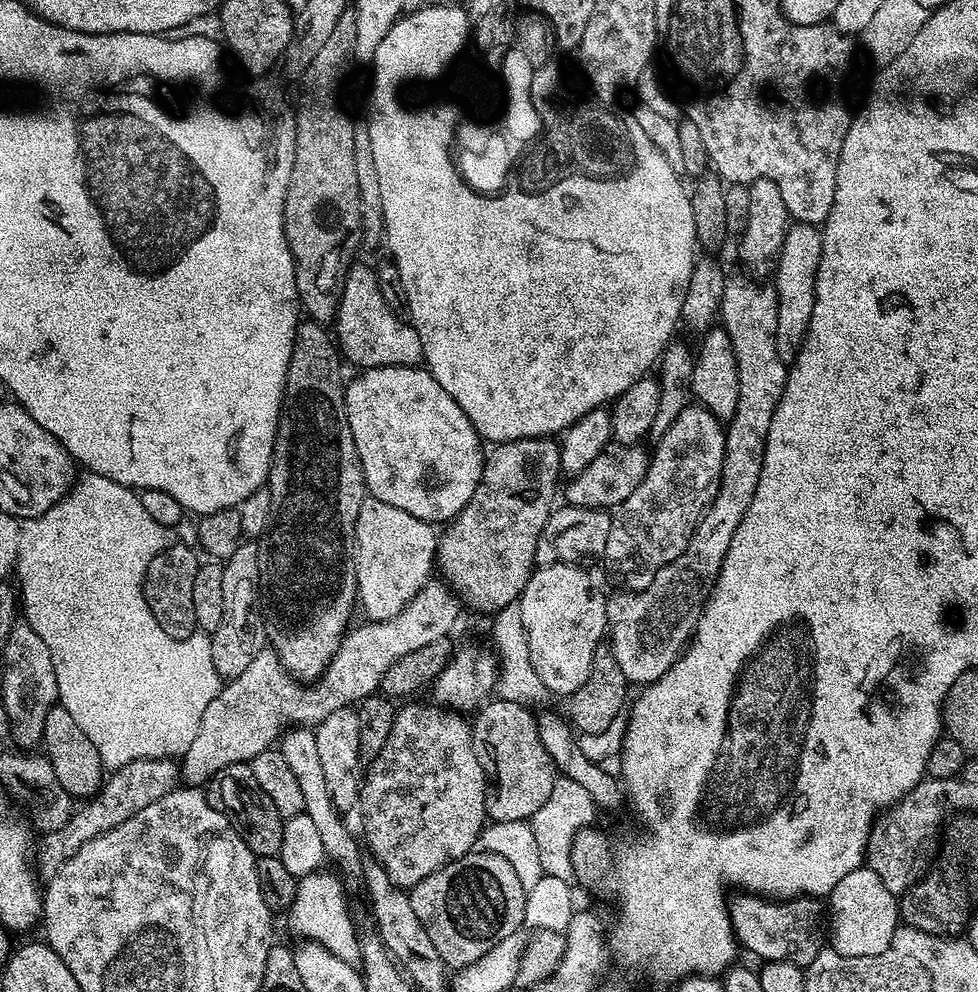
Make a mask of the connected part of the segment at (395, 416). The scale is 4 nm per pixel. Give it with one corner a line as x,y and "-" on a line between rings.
423,367
365,368
344,389
344,405
350,422
350,434
358,450
364,471
365,489
382,502
414,514
414,518
437,522
451,522
464,509
466,502
480,485
485,453
480,453
481,437
466,418
462,406
442,390
442,386

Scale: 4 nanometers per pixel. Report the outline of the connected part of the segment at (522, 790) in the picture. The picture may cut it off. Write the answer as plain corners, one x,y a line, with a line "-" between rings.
492,698
486,704
475,713
476,720
471,721
471,726
472,745
478,762
485,773
494,777
484,799
487,819
495,823
531,821
532,815
545,805
554,788
558,777
556,766
539,737
537,717
532,717
525,705
499,698

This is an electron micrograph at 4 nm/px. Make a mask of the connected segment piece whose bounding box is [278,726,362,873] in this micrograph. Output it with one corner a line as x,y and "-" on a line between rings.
296,726
285,731
278,741
278,751
282,754
282,758
286,758
290,770
298,778
298,786
301,787
304,798
303,813
309,815
311,821
315,823
315,827
319,831
319,837
322,838
325,857
329,861
333,860
337,864
335,867
341,873
359,873
362,868
361,845
358,840
358,845
356,845
355,838
352,837
351,832
344,825
340,818
341,813
338,811
332,800
330,790
326,786
326,774
322,774
322,762
318,759
318,742
316,741
315,731
308,726

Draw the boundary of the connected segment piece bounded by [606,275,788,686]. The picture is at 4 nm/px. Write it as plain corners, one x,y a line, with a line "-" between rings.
744,276
727,277
722,294
722,302
718,313
722,326
730,334
730,342
734,346
734,354
738,362
738,406
726,428
728,437
727,451
724,452
724,465
720,475
720,488
716,497
708,506
708,511
700,518
700,525
688,541
686,550
678,558
655,569
652,580
639,590
632,592
616,592
606,600
606,618
608,619
607,639
618,666
622,666
622,674
626,674
629,685
647,686
653,684
684,651
691,641
696,624
704,612
704,603
712,591
712,585
720,572
726,550
736,533
736,527
742,522
754,492
758,490
758,478
762,474
762,458
766,446
766,434
770,430
770,422
774,418
774,410
784,393
788,381
788,368
778,358
776,331
778,330
778,298
775,287
755,288

